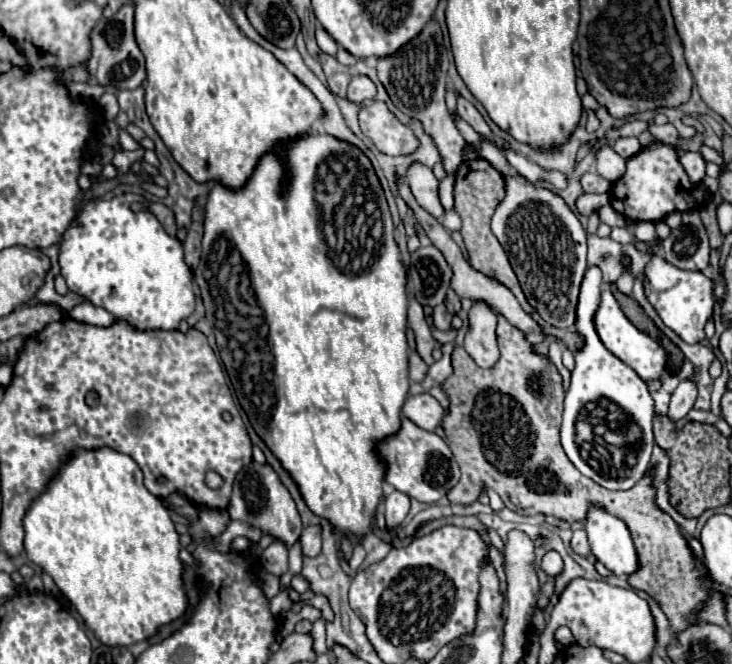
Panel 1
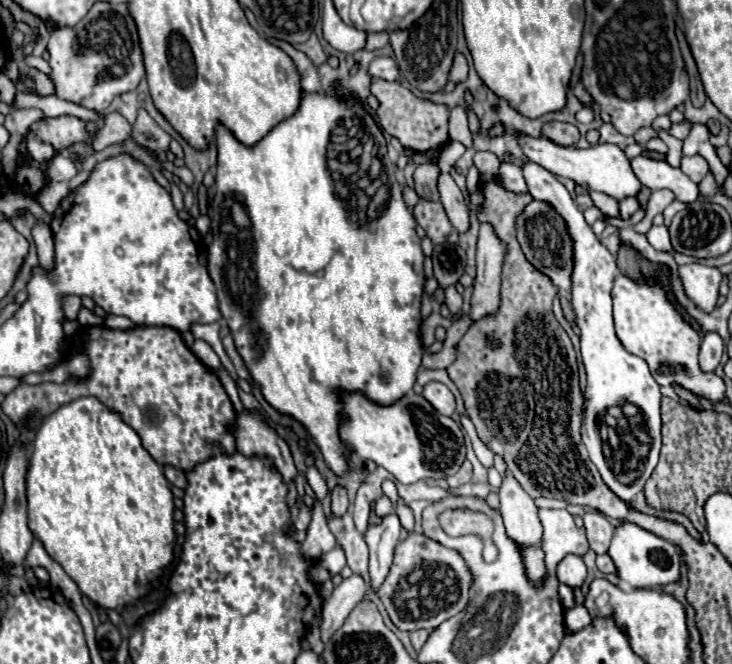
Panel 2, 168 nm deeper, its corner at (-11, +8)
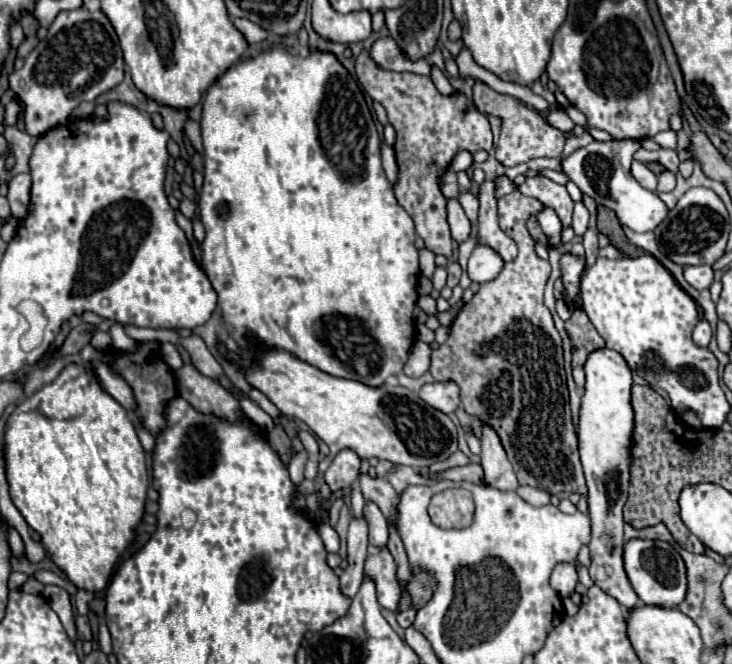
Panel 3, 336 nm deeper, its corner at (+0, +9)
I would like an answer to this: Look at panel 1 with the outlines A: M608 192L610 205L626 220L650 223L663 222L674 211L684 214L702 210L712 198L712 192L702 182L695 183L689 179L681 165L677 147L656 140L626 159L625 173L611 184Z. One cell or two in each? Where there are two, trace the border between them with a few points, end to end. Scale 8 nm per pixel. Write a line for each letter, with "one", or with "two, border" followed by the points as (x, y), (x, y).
A: one

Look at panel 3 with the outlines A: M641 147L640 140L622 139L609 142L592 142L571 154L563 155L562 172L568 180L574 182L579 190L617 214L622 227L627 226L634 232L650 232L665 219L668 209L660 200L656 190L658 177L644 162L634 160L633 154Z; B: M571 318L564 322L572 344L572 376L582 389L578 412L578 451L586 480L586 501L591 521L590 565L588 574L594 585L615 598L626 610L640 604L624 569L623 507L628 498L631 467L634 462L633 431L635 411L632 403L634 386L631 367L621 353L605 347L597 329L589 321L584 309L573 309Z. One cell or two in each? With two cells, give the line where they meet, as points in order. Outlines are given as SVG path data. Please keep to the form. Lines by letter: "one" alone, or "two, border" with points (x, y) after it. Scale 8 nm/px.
A: two, border (633, 158), (629, 168), (631, 174), (645, 188), (653, 191)
B: two, border (604, 347), (594, 349), (582, 363), (584, 374), (582, 388)

